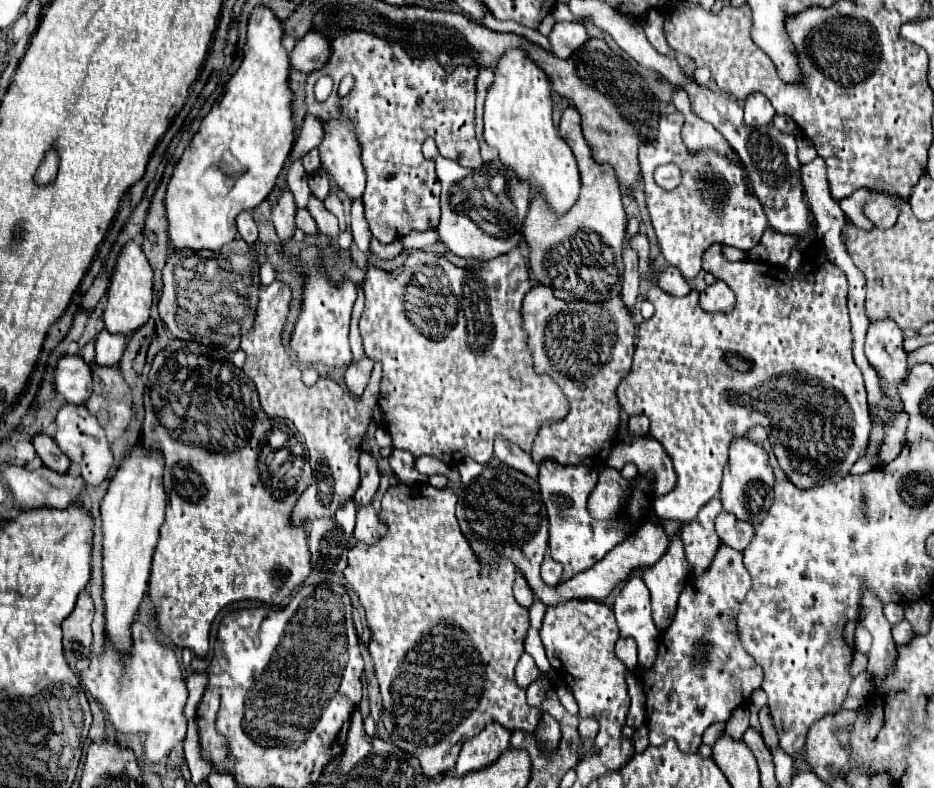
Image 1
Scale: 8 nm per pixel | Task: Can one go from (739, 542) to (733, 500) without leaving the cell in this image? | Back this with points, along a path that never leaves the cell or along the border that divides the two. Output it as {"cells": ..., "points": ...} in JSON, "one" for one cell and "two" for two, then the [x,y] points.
{"cells":"two","points":[[723,511],[729,512],[730,514],[734,514],[734,516],[736,516],[736,518],[739,518],[741,521],[749,522],[750,524],[755,525]]}

